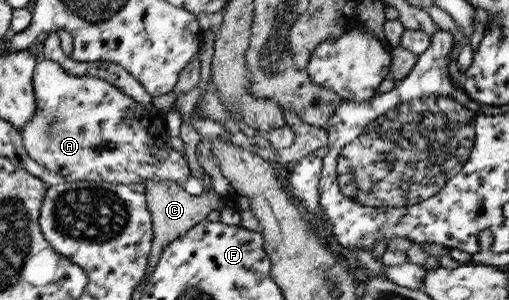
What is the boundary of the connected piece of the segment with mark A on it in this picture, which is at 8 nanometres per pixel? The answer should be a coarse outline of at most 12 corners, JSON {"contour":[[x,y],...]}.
{"contour":[[47,59],[25,152],[67,182],[184,186],[166,117]]}

